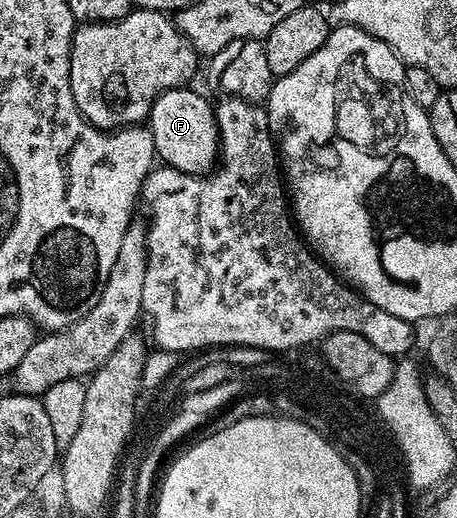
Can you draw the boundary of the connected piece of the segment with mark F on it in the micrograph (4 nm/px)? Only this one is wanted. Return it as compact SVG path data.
M193 86L172 88L163 94L159 94L159 98L155 98L155 102L149 111L147 127L155 142L156 159L162 165L174 168L180 172L186 172L192 176L203 176L212 172L218 163L221 143L217 133L217 114L214 105L212 103L209 105L208 98L200 96L193 89Z

